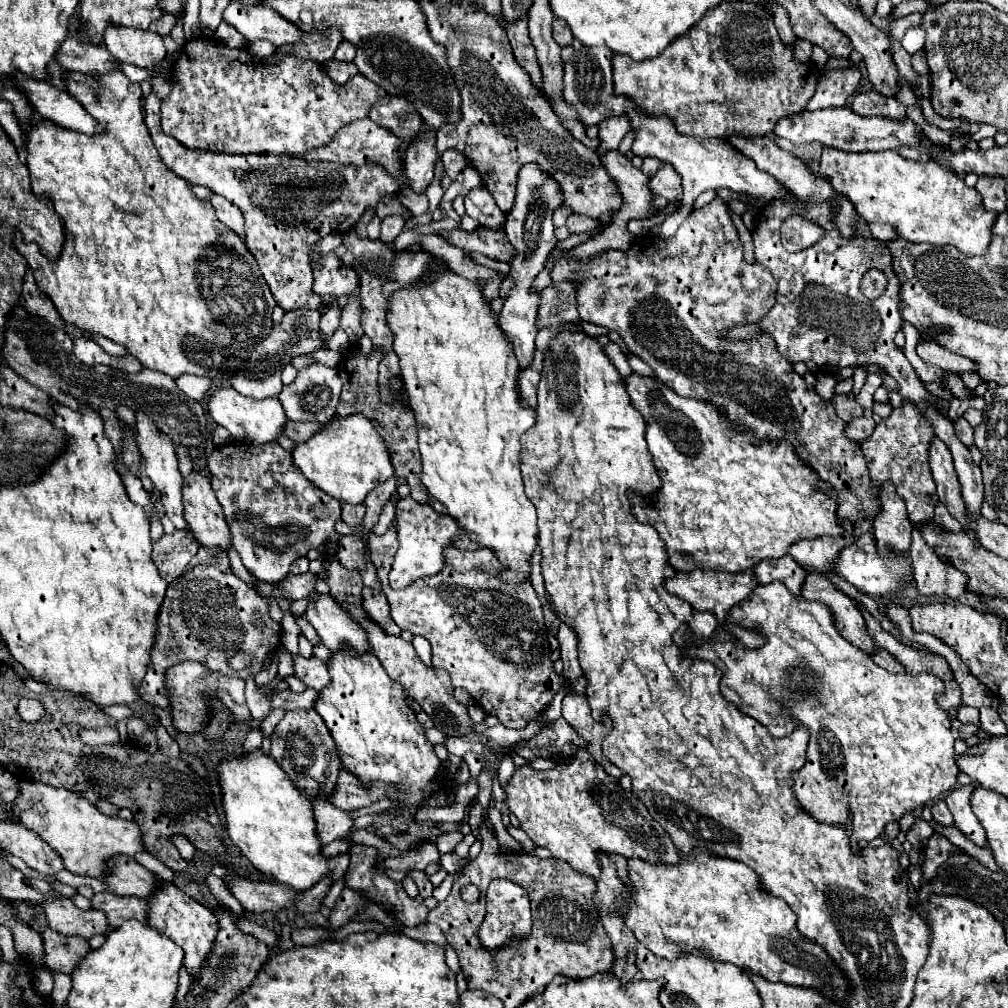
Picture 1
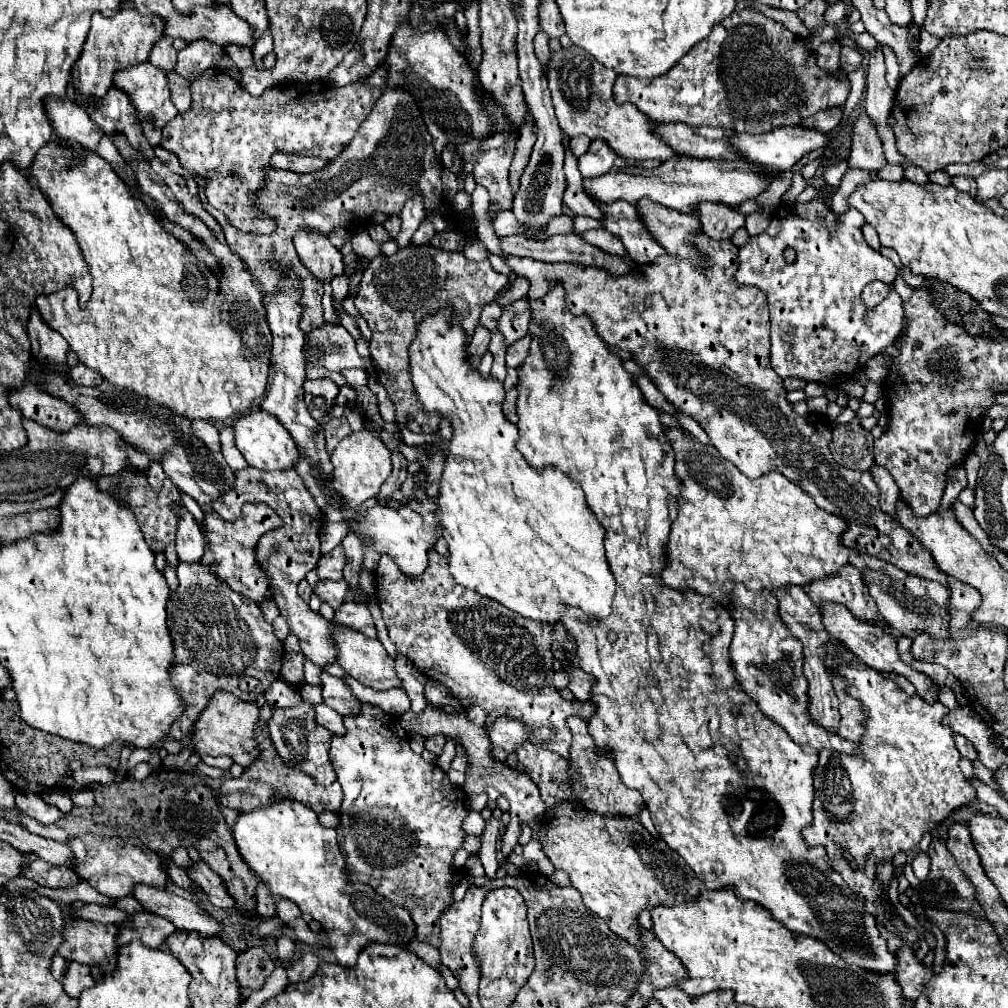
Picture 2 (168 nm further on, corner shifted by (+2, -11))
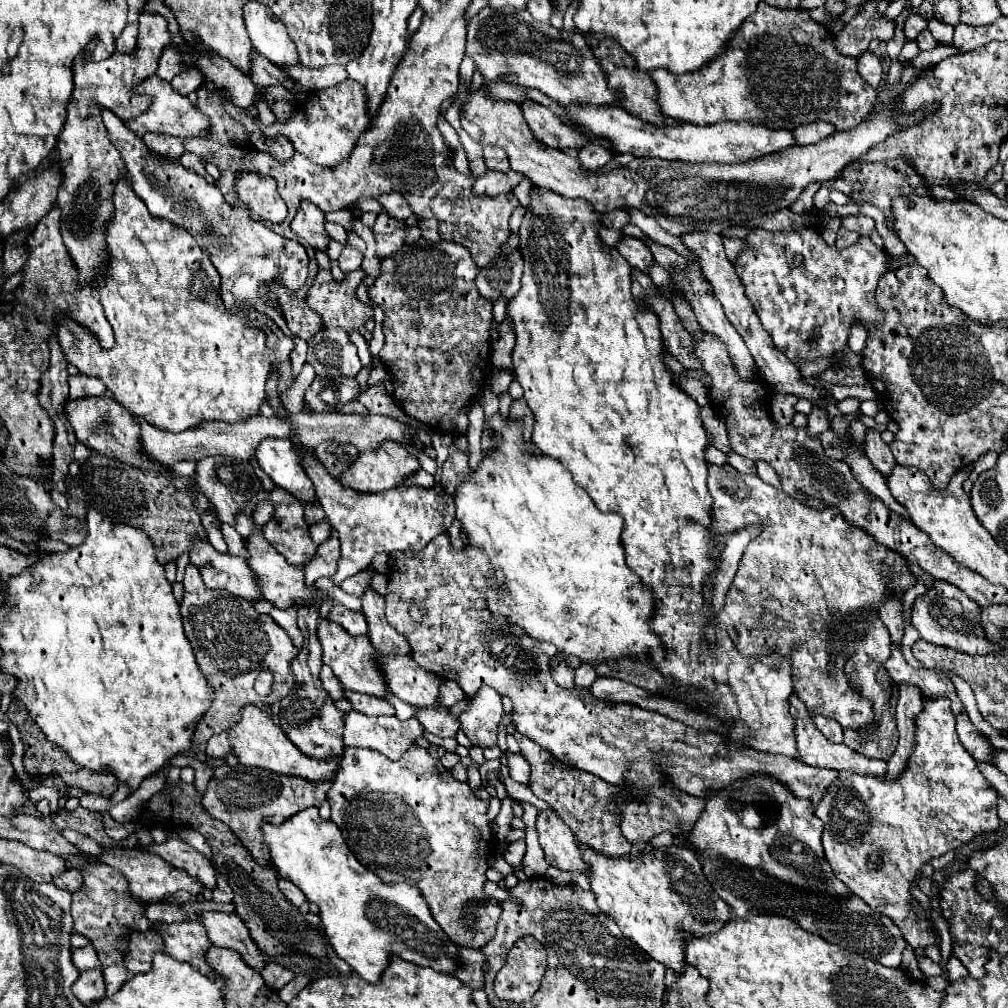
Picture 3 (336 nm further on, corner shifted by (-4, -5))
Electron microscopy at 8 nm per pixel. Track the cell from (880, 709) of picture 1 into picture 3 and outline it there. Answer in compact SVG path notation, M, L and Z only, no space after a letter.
M937 697L933 701L923 699L923 711L915 717L913 753L905 769L895 779L885 779L883 775L859 775L855 771L843 769L839 771L837 781L827 787L815 809L815 815L825 823L823 849L837 879L841 879L877 913L887 915L901 929L903 937L913 949L917 949L919 945L927 947L937 941L937 935L929 931L931 923L919 921L909 907L911 887L917 879L919 869L931 857L945 855L947 851L973 841L981 831L995 831L999 827L997 791L989 785L989 781L985 781L975 765L975 759L961 745L955 731L951 701L945 697Z

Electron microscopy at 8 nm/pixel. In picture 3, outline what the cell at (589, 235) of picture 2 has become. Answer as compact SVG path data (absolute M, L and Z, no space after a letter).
M623 237L619 243L617 243L617 251L621 257L627 259L629 265L637 267L639 271L647 273L649 265L653 263L653 255L651 251L647 249L647 245L641 241L641 239L635 239L635 237Z

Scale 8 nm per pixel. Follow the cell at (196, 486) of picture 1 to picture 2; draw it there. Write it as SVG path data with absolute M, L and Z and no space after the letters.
M247 503L237 523L227 523L217 513L205 515L207 547L215 553L215 565L213 565L215 575L219 575L233 591L247 595L247 599L257 603L273 599L273 587L269 585L265 571L259 569L259 563L255 559L255 547L261 535L267 533L269 529L279 527L279 523L281 523L279 515L275 515L275 511L271 511L271 507L267 507L265 503Z

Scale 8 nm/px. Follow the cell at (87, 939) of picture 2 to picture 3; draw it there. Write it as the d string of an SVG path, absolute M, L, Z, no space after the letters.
M133 931L129 935L129 951L123 957L121 965L131 973L145 973L151 969L151 959L153 953L163 951L161 945L157 945L157 933L149 931L149 933L141 933L141 931Z

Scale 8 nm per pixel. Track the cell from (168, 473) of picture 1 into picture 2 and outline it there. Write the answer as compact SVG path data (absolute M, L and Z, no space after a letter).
M179 509L179 525L177 525L177 541L175 551L179 561L187 563L201 563L203 559L203 533L199 531L199 525L191 517L189 511Z

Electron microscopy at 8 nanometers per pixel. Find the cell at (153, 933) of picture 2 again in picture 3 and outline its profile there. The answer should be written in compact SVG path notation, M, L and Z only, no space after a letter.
M199 921L183 923L159 923L159 935L163 939L163 951L179 961L187 961L201 973L215 977L205 963L205 951L211 947L205 927Z

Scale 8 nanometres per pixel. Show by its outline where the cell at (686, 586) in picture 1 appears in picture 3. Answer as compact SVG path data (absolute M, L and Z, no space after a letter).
M811 715L799 717L797 721L797 749L799 759L827 769L853 769L857 773L885 773L887 763L881 759L865 757L849 749L845 743L831 743L817 729Z

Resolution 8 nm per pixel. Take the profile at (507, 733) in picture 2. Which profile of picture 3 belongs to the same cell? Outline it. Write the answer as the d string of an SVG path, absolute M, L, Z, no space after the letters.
M481 689L477 697L469 699L469 707L461 713L461 729L469 737L469 741L481 749L497 745L499 723L503 719L503 703L501 695L495 689Z

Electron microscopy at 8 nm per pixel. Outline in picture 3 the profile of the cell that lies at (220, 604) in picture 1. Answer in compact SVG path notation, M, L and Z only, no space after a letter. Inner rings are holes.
M191 563L185 569L183 585L185 585L185 593L183 593L183 599L181 599L181 615L183 615L185 635L187 635L187 639L193 647L197 665L201 667L207 683L213 687L213 693L215 693L211 709L207 709L203 719L197 723L195 735L193 735L195 743L205 743L211 735L227 731L233 725L233 719L239 719L239 711L241 711L243 705L247 705L247 703L261 705L261 703L269 703L269 701L275 701L275 699L279 701L283 695L287 695L293 689L293 683L295 683L293 675L289 671L289 661L299 653L299 649L291 643L289 635L269 615L257 613L251 601L247 601L243 597L237 597L237 595L231 597L229 593L225 593L221 589L217 589L217 591L209 589L203 583L201 571L197 567L193 567ZM273 657L277 657L277 697L275 699L273 697L261 697L253 689L253 681L257 679L257 673L261 669L265 669L265 661L273 661Z

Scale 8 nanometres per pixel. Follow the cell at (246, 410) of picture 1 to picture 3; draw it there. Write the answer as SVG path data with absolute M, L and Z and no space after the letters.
M267 437L265 441L261 441L261 445L257 445L255 457L275 485L287 489L301 501L315 499L313 483L301 469L297 449L289 439Z

